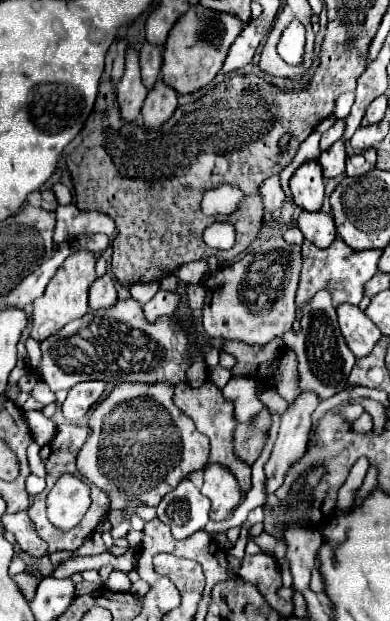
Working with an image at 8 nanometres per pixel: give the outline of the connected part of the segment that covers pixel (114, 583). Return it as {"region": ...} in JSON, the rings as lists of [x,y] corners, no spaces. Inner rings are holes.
{"region":[[[112,571],[110,577],[106,579],[106,587],[116,593],[126,593],[130,591],[130,579],[122,571]]]}

